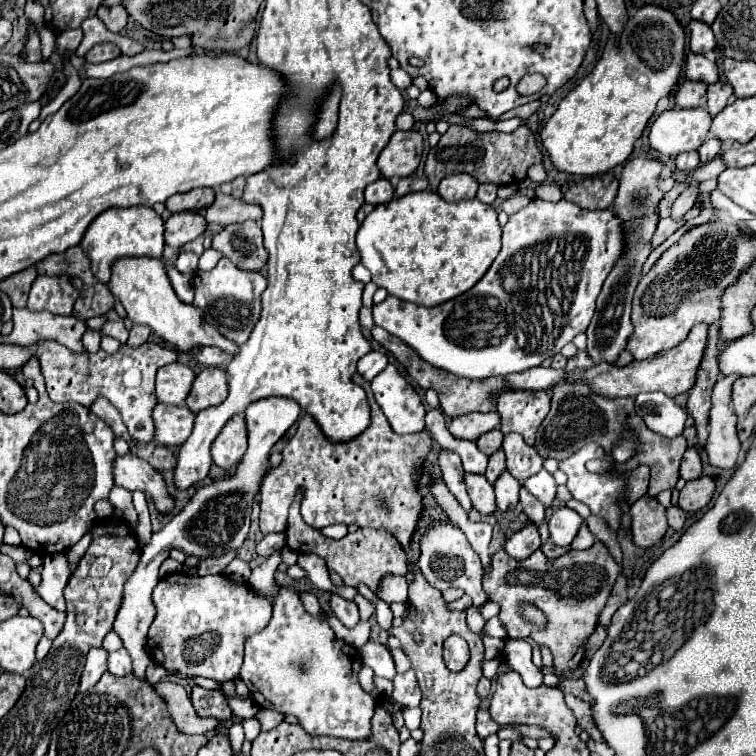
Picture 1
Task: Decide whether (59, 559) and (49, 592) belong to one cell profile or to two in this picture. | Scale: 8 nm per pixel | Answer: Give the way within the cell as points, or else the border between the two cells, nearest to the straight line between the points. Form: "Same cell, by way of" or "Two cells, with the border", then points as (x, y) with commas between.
Same cell, by way of (59, 584)

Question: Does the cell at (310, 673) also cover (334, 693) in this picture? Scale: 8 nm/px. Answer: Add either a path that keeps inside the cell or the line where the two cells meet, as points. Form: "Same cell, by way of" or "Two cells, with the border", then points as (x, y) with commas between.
Same cell, by way of (327, 679)

